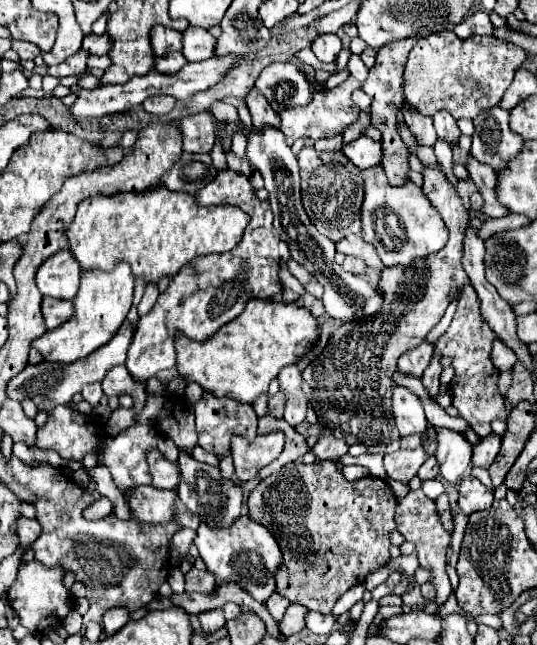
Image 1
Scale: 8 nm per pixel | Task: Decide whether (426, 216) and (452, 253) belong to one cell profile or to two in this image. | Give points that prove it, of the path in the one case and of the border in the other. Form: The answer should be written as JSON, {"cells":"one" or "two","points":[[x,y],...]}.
{"cells":"two","points":[[413,266],[417,260],[427,259],[430,255],[441,251],[449,239],[449,233],[442,216],[430,203],[430,199],[424,195],[423,188]]}

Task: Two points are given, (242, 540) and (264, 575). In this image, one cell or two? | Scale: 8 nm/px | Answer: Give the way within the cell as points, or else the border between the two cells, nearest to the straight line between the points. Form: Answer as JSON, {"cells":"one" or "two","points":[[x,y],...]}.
{"cells":"one","points":[[246,561]]}

